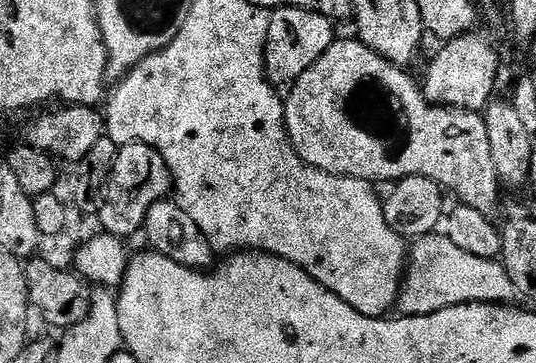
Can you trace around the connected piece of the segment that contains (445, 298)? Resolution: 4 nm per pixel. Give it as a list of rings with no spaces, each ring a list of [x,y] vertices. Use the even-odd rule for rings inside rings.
[[[434,232],[418,238],[412,243],[407,254],[405,277],[401,283],[401,296],[396,309],[402,315],[430,314],[443,308],[458,306],[461,302],[500,302],[514,301],[515,289],[511,277],[502,263],[492,258],[471,256],[446,238],[444,233]],[[457,286],[457,290],[455,287]],[[493,286],[493,290],[488,290]]]

